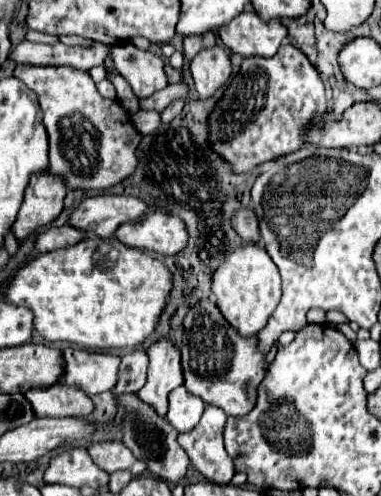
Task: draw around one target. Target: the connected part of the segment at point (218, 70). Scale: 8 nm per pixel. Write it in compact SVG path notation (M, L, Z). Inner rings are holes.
M215 47L215 49L207 49L207 53L199 53L199 57L191 61L189 71L195 81L199 99L205 101L213 97L215 91L227 85L231 77L231 61L221 47Z

